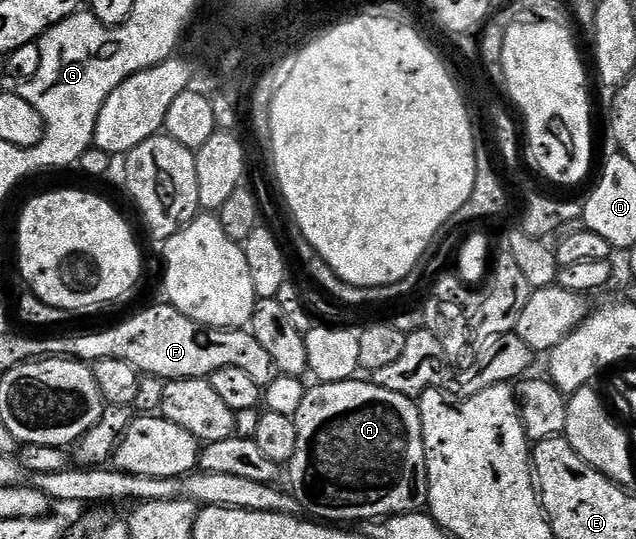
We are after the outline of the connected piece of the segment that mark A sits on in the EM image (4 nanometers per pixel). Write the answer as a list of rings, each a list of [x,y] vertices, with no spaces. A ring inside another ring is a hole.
[[[350,379],[341,382],[320,382],[306,388],[303,403],[299,403],[297,416],[293,418],[299,431],[299,439],[295,442],[295,455],[287,466],[293,498],[302,510],[306,509],[310,518],[321,523],[349,523],[345,521],[361,521],[368,523],[387,517],[397,517],[401,513],[416,513],[424,510],[429,504],[429,476],[427,475],[427,455],[423,443],[423,423],[418,402],[407,395],[399,395],[395,391],[387,391],[387,387],[379,387],[372,380]]]

